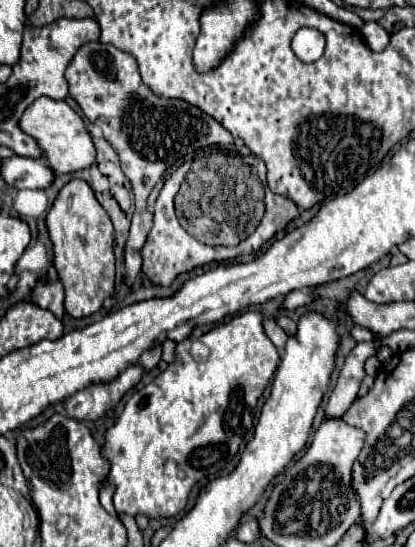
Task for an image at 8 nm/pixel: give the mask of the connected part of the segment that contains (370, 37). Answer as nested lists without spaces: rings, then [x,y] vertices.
[[[366,23],[360,29],[360,35],[362,35],[362,39],[366,41],[366,45],[372,51],[382,51],[388,45],[388,41],[390,41],[390,35],[378,23]]]

